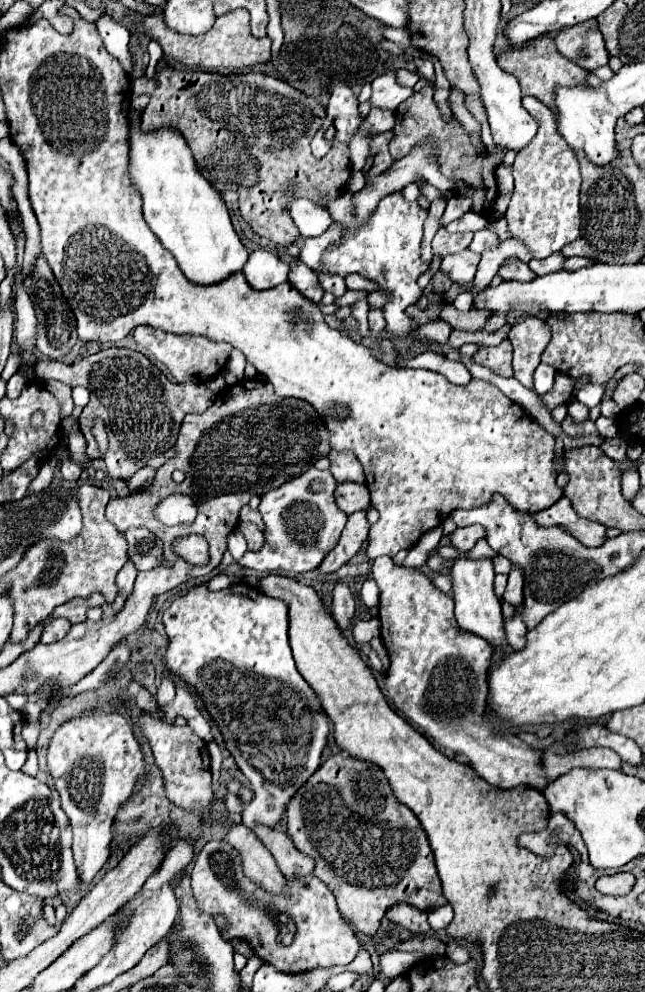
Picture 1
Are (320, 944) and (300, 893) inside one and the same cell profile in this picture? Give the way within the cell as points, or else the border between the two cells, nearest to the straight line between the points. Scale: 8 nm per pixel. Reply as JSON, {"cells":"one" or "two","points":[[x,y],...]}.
{"cells":"one","points":[[317,935]]}

